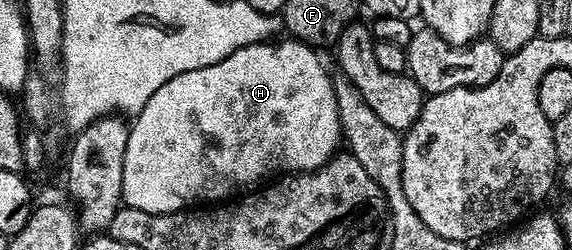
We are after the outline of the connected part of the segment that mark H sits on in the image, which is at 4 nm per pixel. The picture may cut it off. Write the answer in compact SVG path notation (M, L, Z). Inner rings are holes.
M293 38L285 39L244 46L232 54L228 54L228 58L224 58L218 64L204 66L200 70L188 70L184 74L164 82L164 86L160 86L160 90L156 90L156 94L152 94L152 98L148 98L144 110L140 110L138 115L133 117L127 134L127 149L124 150L122 194L125 207L148 210L152 214L180 212L189 209L191 206L205 205L207 202L225 201L235 195L233 192L237 188L247 187L246 189L249 189L251 186L262 182L257 182L257 180L264 179L269 174L270 168L272 171L279 171L278 173L282 174L315 172L317 168L334 159L339 151L338 143L341 145L344 140L342 123L338 117L338 107L334 97L334 80L332 76L326 73L325 66L318 61L319 53L311 45Z

